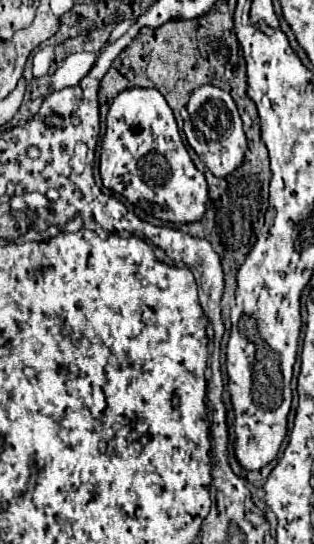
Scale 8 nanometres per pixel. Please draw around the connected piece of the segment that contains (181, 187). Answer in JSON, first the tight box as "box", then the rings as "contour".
{"box":[101,89,207,223],"contour":[[[125,89],[107,113],[107,131],[101,143],[101,181],[121,193],[145,213],[171,223],[195,223],[205,217],[207,181],[191,161],[171,107],[157,89]]]}

